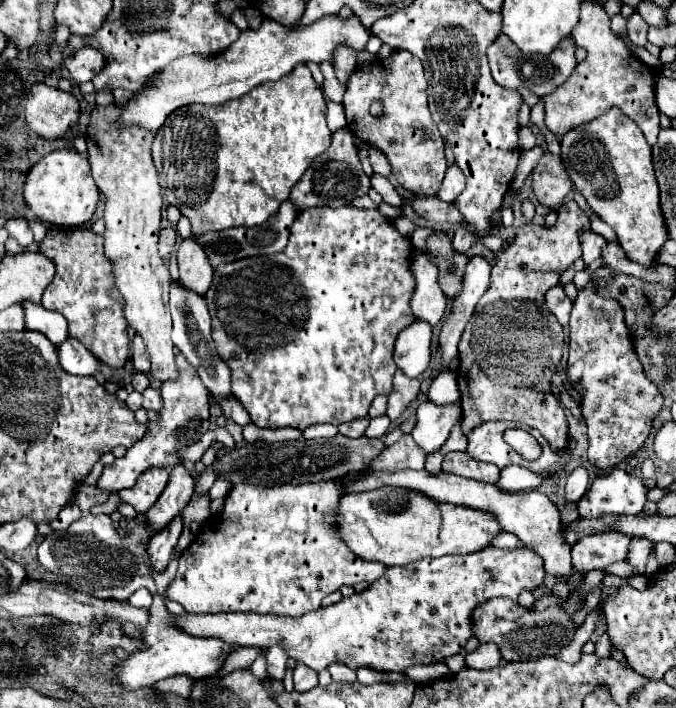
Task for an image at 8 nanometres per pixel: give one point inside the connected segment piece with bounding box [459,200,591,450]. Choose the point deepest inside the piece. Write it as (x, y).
(510, 348)

